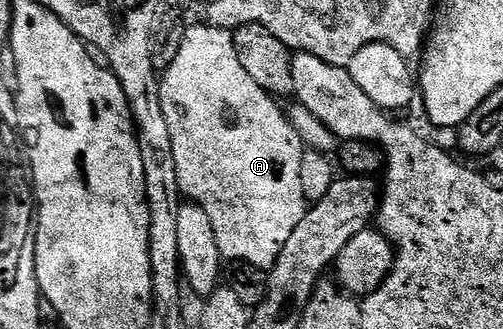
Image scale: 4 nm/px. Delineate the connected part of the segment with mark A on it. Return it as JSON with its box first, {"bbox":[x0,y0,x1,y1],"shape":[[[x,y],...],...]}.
{"bbox":[160,26,308,269],"shape":[[[187,26],[184,45],[180,45],[176,61],[172,61],[172,65],[160,79],[160,105],[164,105],[164,121],[168,121],[168,133],[172,133],[172,153],[176,157],[176,177],[180,181],[182,195],[189,202],[198,203],[200,209],[208,213],[212,229],[216,229],[216,245],[220,245],[223,260],[251,263],[263,269],[273,267],[276,257],[280,257],[280,249],[284,249],[284,241],[292,237],[292,232],[295,231],[296,225],[300,225],[308,206],[304,188],[300,185],[300,161],[304,146],[301,137],[290,123],[287,112],[281,111],[278,103],[279,100],[269,95],[260,85],[256,85],[256,81],[252,81],[252,76],[244,70],[244,65],[240,65],[240,57],[236,57],[233,34],[224,27]]]}

